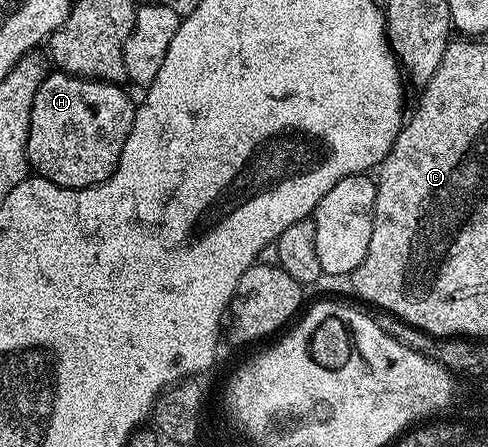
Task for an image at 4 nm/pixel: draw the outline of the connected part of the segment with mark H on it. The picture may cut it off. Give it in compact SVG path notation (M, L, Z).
M52 70L41 81L37 97L33 97L33 113L29 121L27 161L38 178L48 179L62 187L95 187L105 183L117 169L125 141L135 124L136 104L131 103L124 88L118 83L101 83L93 79L80 79L65 71Z

